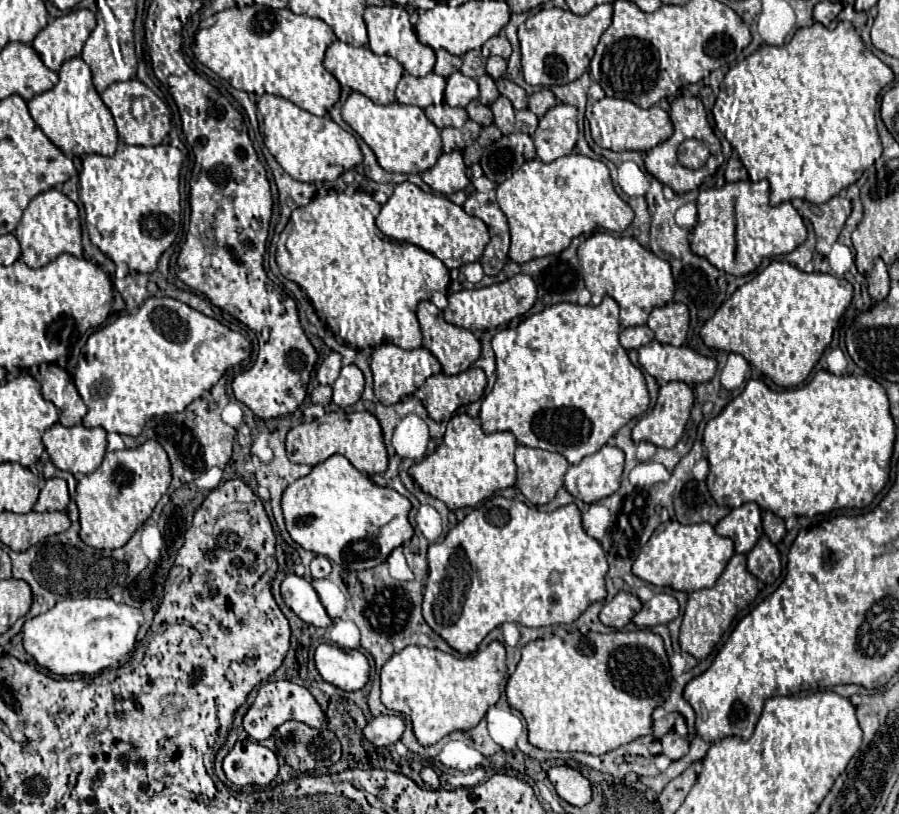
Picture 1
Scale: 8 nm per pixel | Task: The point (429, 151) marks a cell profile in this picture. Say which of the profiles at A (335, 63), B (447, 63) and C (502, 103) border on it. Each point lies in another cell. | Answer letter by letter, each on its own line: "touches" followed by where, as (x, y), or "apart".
A: touches (371, 99)
B: apart
C: apart

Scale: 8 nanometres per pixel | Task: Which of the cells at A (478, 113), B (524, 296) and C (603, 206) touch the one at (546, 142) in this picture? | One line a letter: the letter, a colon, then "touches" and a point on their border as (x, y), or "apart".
A: apart
B: apart
C: touches (554, 159)

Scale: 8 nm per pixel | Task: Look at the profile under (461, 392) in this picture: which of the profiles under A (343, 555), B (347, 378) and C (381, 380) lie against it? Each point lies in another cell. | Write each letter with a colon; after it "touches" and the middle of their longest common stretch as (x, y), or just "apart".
A: apart
B: apart
C: touches (426, 379)

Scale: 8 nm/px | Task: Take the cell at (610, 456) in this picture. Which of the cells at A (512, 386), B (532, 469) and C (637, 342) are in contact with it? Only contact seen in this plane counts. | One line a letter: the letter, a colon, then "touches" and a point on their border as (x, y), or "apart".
A: touches (589, 454)
B: touches (564, 475)
C: apart

